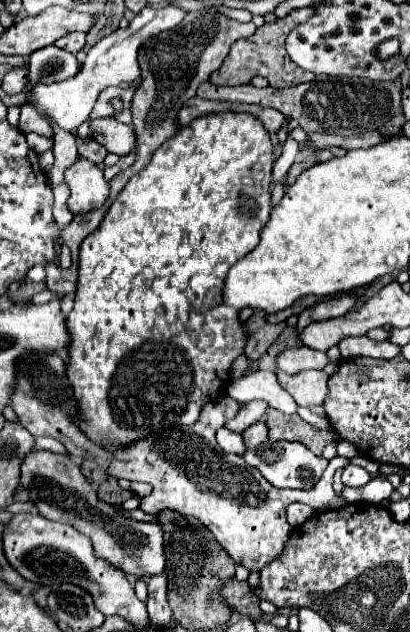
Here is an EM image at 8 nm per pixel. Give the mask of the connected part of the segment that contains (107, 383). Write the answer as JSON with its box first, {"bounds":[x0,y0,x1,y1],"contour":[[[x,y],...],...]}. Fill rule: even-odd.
{"bounds":[66,113,274,451],"contour":[[[216,113],[214,117],[198,117],[198,121],[192,121],[190,125],[182,127],[170,141],[160,145],[150,165],[142,173],[134,175],[120,191],[114,205],[108,209],[102,225],[82,241],[74,309],[66,317],[66,329],[70,333],[70,343],[68,343],[70,355],[66,361],[66,377],[72,385],[74,399],[80,405],[76,425],[94,443],[102,445],[108,451],[114,449],[118,451],[152,433],[172,429],[176,425],[192,425],[194,421],[198,421],[198,415],[206,403],[216,401],[218,397],[224,395],[222,387],[226,387],[230,381],[228,371],[234,359],[244,353],[246,333],[244,333],[244,323],[238,317],[238,309],[224,305],[222,289],[228,269],[258,245],[260,231],[270,219],[272,165],[274,165],[272,141],[268,137],[268,131],[256,117],[250,117],[248,113]]]}

